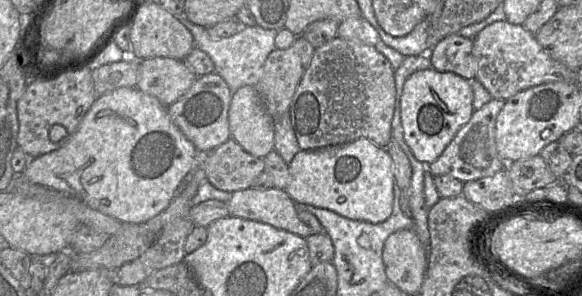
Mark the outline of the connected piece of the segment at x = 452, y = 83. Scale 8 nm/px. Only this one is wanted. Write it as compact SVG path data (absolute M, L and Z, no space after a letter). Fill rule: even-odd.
M431 67L413 73L405 81L400 99L401 125L404 141L418 161L431 164L443 153L460 128L470 120L474 112L473 100L471 81L453 72L439 72Z

